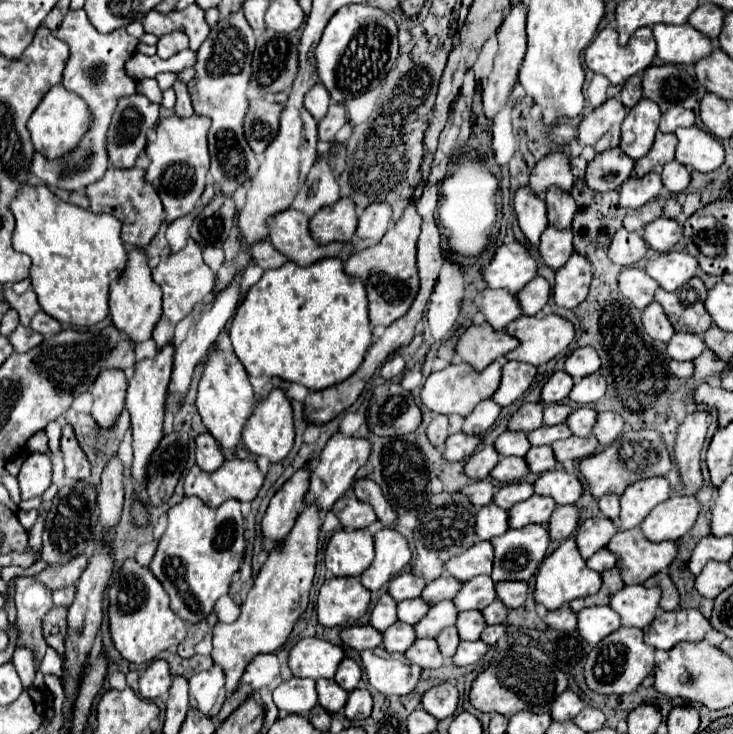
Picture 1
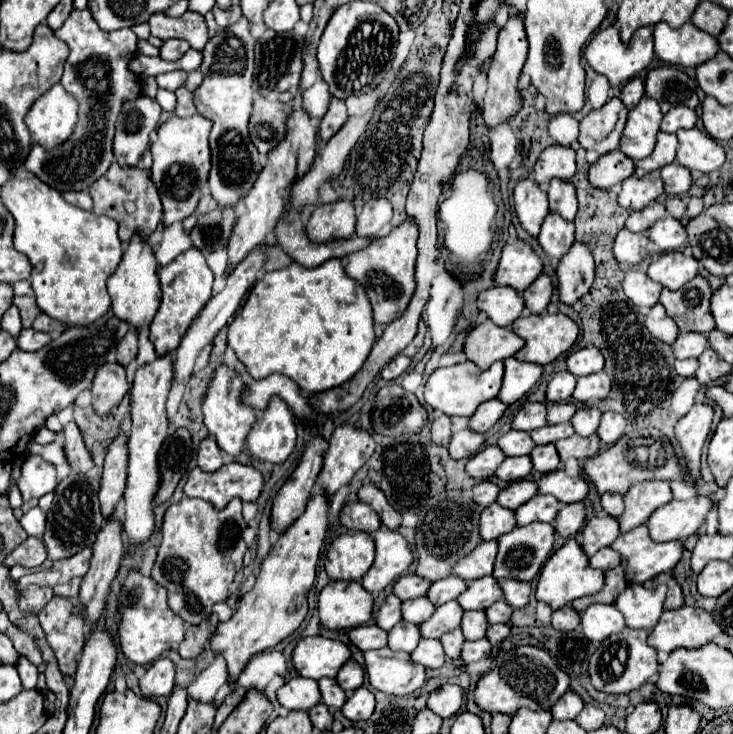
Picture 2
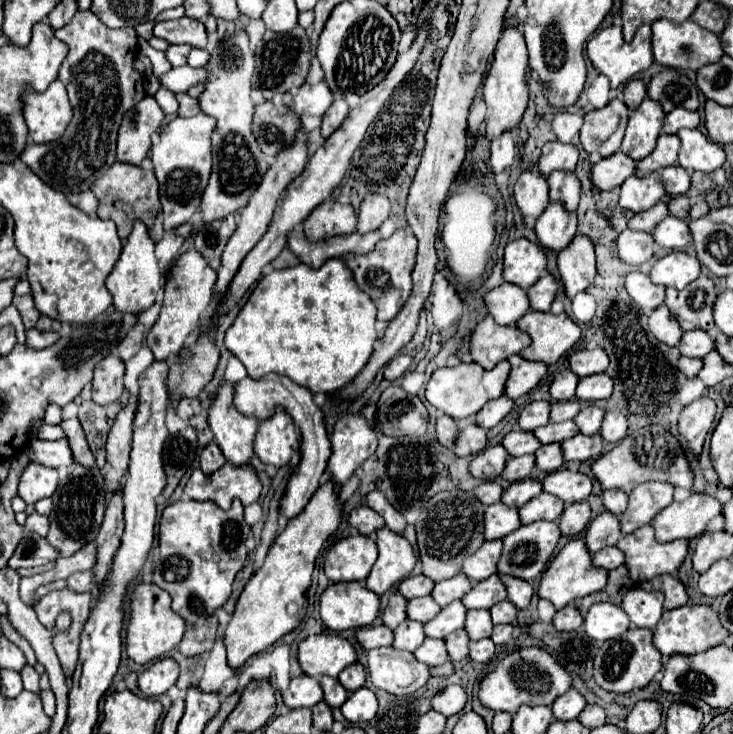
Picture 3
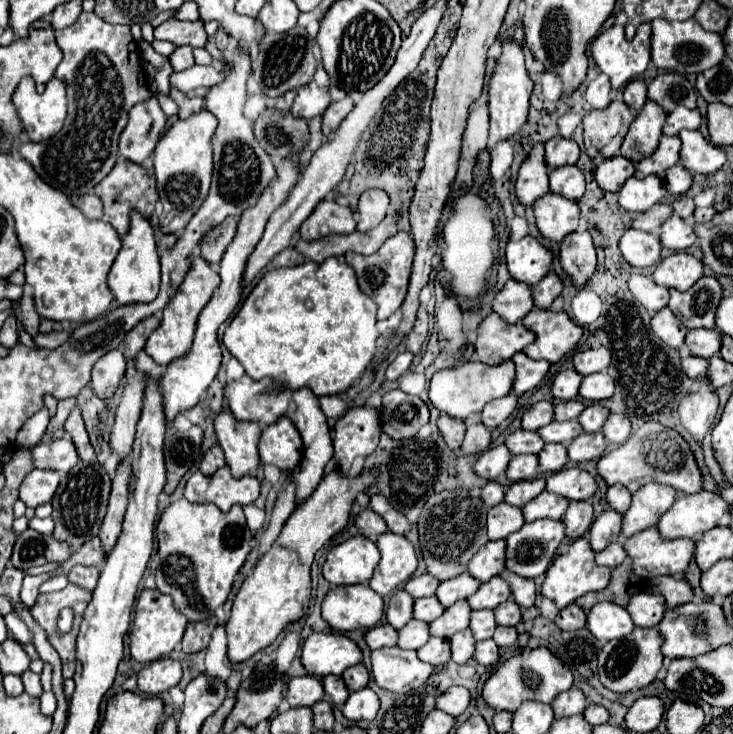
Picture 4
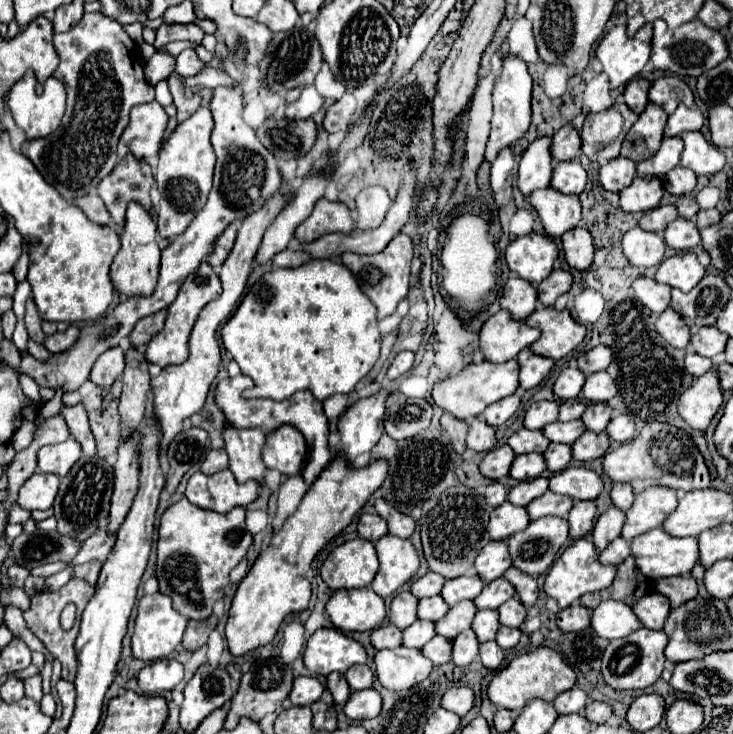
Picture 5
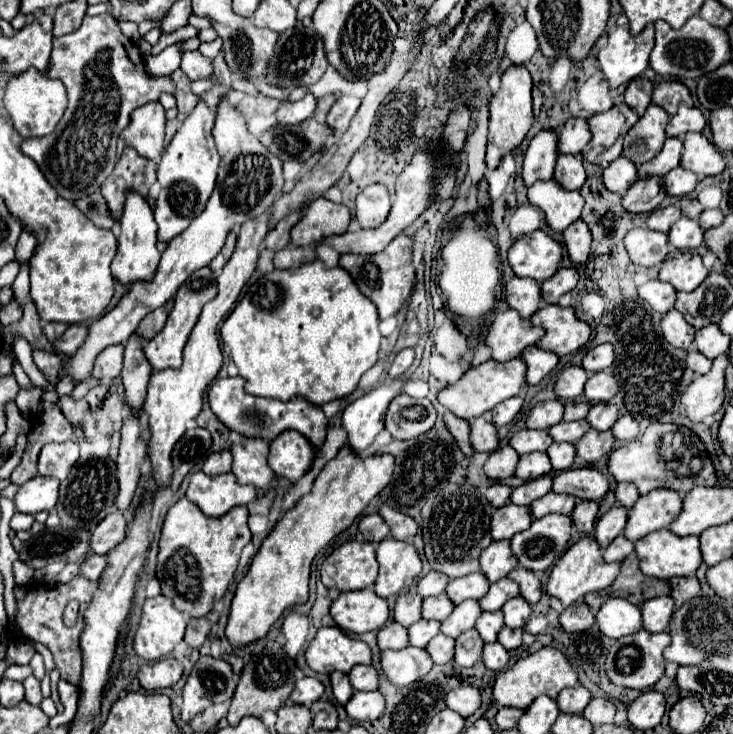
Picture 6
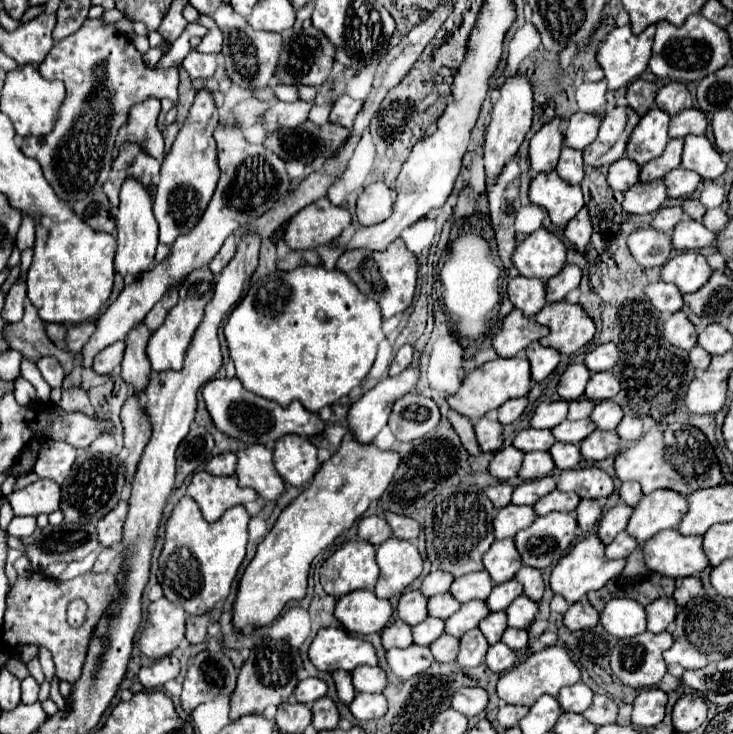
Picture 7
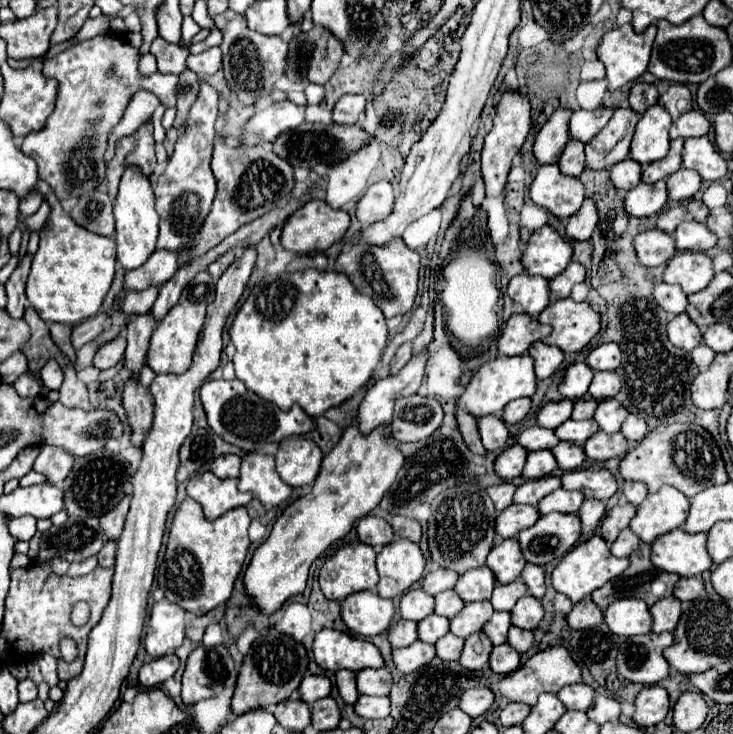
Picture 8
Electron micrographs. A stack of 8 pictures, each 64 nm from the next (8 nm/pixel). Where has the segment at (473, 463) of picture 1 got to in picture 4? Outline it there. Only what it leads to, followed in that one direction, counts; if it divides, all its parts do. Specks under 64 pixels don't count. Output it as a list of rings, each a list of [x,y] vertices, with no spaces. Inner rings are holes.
[[[502,444],[502,446],[494,446],[488,448],[486,452],[480,454],[480,458],[474,464],[474,472],[484,478],[484,480],[496,480],[500,474],[504,474],[508,462],[510,462],[512,454],[510,450]]]

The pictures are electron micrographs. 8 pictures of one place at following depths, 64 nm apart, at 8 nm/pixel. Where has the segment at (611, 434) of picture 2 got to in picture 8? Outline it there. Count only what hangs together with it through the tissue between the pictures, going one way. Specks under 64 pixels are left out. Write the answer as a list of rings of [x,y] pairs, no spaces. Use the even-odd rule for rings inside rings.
[[[630,414],[620,428],[620,432],[624,434],[624,438],[628,442],[640,442],[646,436],[646,430],[648,430],[646,422],[642,418],[638,418],[636,414]]]

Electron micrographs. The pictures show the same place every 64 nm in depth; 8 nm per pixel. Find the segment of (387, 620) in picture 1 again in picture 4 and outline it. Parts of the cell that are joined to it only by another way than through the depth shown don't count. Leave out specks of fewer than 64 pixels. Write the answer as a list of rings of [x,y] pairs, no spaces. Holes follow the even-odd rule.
[[[398,590],[388,604],[386,610],[386,620],[392,628],[402,628],[410,618],[412,618],[412,596],[408,596],[404,590]]]

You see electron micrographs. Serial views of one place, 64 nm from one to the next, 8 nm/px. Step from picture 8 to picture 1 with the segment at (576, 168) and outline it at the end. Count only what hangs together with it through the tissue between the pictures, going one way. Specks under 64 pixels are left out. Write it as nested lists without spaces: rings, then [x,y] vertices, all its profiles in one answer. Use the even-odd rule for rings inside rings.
[[[552,188],[552,192],[548,192],[544,200],[546,200],[546,208],[548,208],[548,224],[558,230],[570,228],[574,212],[576,212],[576,204],[574,204],[572,196],[570,194],[564,196],[564,192],[556,192]]]

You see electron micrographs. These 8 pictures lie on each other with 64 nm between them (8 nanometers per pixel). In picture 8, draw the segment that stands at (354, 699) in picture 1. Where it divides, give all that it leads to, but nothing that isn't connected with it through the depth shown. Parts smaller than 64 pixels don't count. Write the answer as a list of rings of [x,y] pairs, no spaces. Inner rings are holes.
[[[360,696],[354,704],[354,712],[360,718],[386,718],[390,704],[386,696]]]

